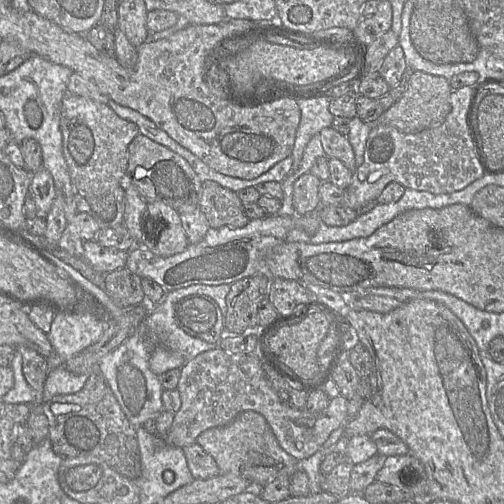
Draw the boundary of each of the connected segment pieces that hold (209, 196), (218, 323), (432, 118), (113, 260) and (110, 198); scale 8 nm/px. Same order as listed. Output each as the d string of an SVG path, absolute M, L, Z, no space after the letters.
M211 180L202 182L199 208L205 214L210 228L241 228L250 220L238 193Z
M191 295L177 301L174 320L185 333L207 343L219 344L225 335L220 308L205 295Z
M414 71L401 98L377 119L376 124L389 125L403 133L418 133L438 126L451 111L451 92L450 82L446 78Z
M96 239L84 241L82 257L97 272L107 273L125 267L128 252L101 246Z
M66 93L62 99L60 129L63 154L77 195L86 199L101 228L116 214L115 190L126 181L128 148L139 134L136 124L120 118L107 104Z

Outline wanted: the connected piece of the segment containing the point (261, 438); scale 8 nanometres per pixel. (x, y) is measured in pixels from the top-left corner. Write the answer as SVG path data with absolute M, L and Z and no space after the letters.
M253 410L240 412L229 424L202 432L196 443L216 461L221 474L233 474L262 486L283 476L292 477L298 462L279 445L266 419Z

